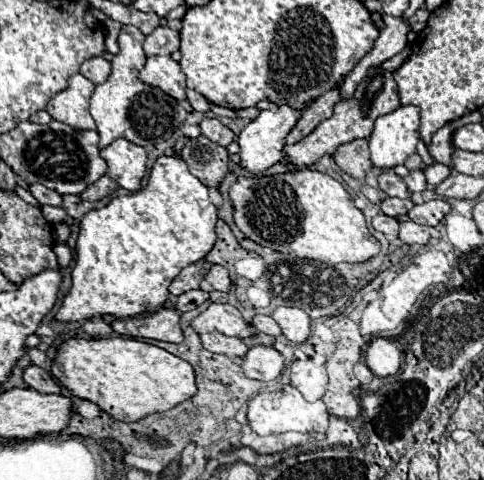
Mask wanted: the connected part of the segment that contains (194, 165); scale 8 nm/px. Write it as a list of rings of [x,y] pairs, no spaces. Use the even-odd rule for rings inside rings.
[[[205,136],[187,140],[181,150],[181,158],[187,162],[191,174],[209,188],[217,188],[229,172],[227,150],[219,144],[211,144]]]

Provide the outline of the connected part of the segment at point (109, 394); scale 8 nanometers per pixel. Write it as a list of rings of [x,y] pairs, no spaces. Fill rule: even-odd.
[[[125,336],[67,340],[51,372],[73,396],[95,402],[103,412],[123,422],[137,422],[149,414],[167,412],[197,392],[195,372],[189,362],[153,344]]]

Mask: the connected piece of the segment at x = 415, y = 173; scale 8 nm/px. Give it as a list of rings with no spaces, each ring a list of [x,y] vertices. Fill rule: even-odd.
[[[421,168],[411,170],[411,172],[409,172],[409,176],[405,178],[405,182],[407,182],[407,186],[411,188],[411,192],[413,192],[413,194],[415,194],[415,192],[423,192],[423,190],[427,188],[427,180],[425,180],[425,174],[423,174],[423,170],[421,170]]]

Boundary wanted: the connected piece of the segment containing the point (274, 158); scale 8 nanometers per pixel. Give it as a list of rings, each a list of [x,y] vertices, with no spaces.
[[[277,106],[271,110],[263,110],[253,122],[249,122],[241,134],[237,136],[237,142],[241,146],[241,168],[245,168],[247,172],[263,172],[267,168],[271,168],[273,164],[281,162],[283,158],[283,146],[285,146],[285,136],[291,132],[291,128],[295,126],[295,122],[299,120],[299,116],[303,114],[303,110],[293,110],[289,106]]]

